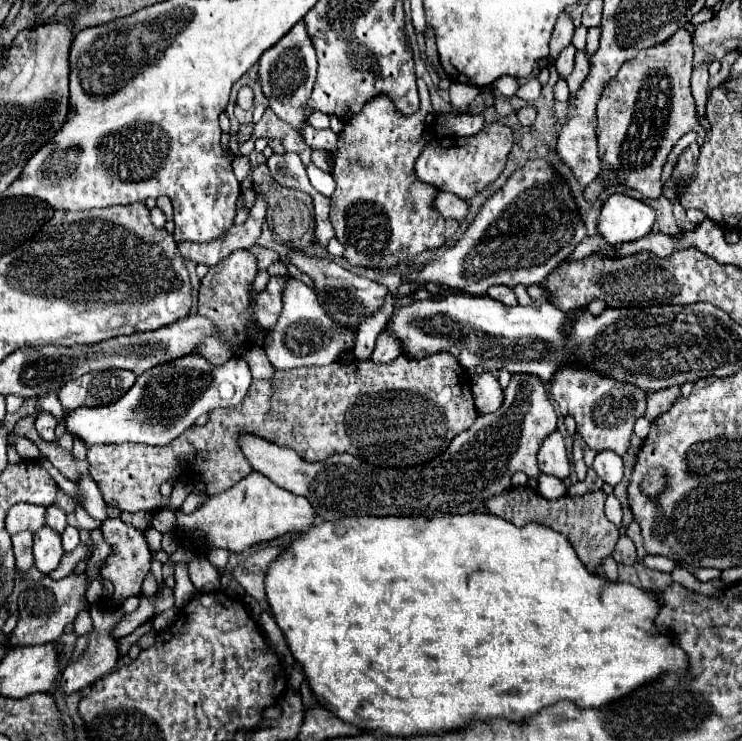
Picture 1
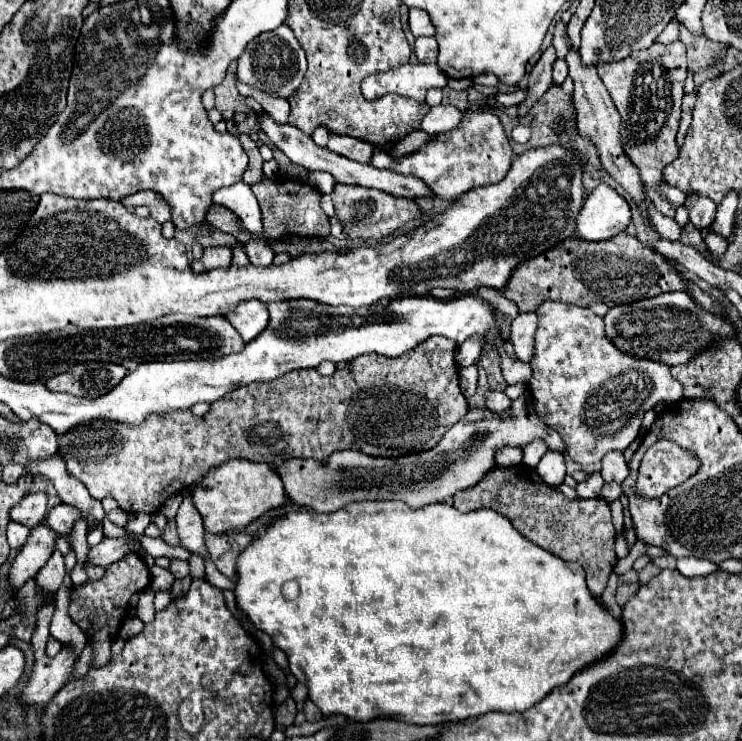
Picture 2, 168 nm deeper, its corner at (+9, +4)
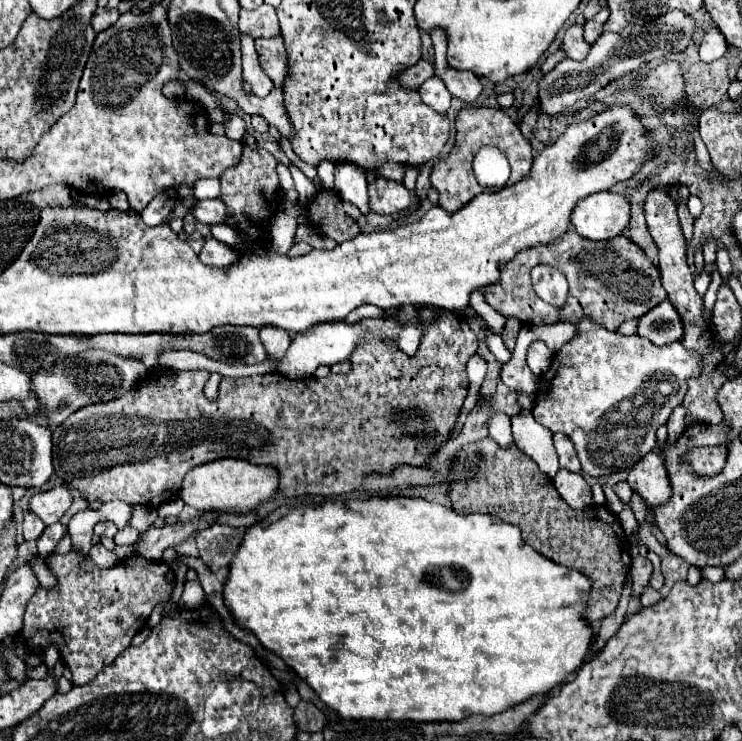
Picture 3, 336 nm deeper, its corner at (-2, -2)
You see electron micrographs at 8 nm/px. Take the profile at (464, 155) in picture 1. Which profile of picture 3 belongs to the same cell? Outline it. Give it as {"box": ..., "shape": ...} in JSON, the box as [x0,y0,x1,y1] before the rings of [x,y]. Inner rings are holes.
{"box":[430,105,532,211],"shape":[[[466,105],[462,107],[462,111],[456,117],[456,145],[452,149],[452,153],[448,155],[448,159],[438,161],[432,171],[430,171],[430,183],[434,189],[438,189],[440,193],[440,207],[446,211],[458,211],[460,207],[464,207],[472,197],[476,197],[478,193],[488,191],[486,187],[478,185],[474,173],[472,173],[472,159],[478,153],[480,147],[484,145],[496,145],[510,161],[512,173],[508,181],[518,181],[522,177],[528,175],[530,167],[532,167],[532,147],[530,143],[522,137],[518,125],[502,111],[502,109],[490,109],[490,107],[472,107]]]}

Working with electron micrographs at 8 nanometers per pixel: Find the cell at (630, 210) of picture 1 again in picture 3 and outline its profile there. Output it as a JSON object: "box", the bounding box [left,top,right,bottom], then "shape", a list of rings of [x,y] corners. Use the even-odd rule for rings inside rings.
{"box":[572,191,630,241],"shape":[[[600,191],[582,199],[572,213],[572,225],[578,235],[592,241],[608,241],[618,237],[630,223],[630,203],[624,195]]]}

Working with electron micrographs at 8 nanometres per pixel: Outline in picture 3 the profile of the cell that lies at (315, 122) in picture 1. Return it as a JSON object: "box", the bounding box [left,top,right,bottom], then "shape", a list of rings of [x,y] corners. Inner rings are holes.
{"box":[316,159,334,189],"shape":[[[330,159],[320,161],[320,165],[316,167],[318,177],[320,177],[320,181],[322,181],[322,187],[324,187],[324,189],[332,189],[332,175],[334,175],[332,167],[334,167],[334,161],[330,161]]]}

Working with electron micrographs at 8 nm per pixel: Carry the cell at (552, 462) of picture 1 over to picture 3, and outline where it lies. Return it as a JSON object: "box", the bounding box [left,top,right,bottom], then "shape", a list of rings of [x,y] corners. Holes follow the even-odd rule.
{"box":[554,469,592,509],"shape":[[[560,469],[554,475],[554,487],[556,491],[562,495],[562,499],[576,509],[584,509],[588,505],[592,505],[592,497],[590,497],[590,485],[584,481],[584,477],[580,473],[572,473],[568,469]]]}

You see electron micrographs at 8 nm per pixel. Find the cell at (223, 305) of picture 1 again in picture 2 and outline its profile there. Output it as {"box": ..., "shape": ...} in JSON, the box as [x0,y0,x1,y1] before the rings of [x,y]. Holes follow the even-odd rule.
{"box":[191,247,231,273],"shape":[[[205,247],[203,255],[199,259],[193,259],[191,267],[197,273],[215,269],[215,267],[227,267],[231,265],[231,249],[229,247]]]}

